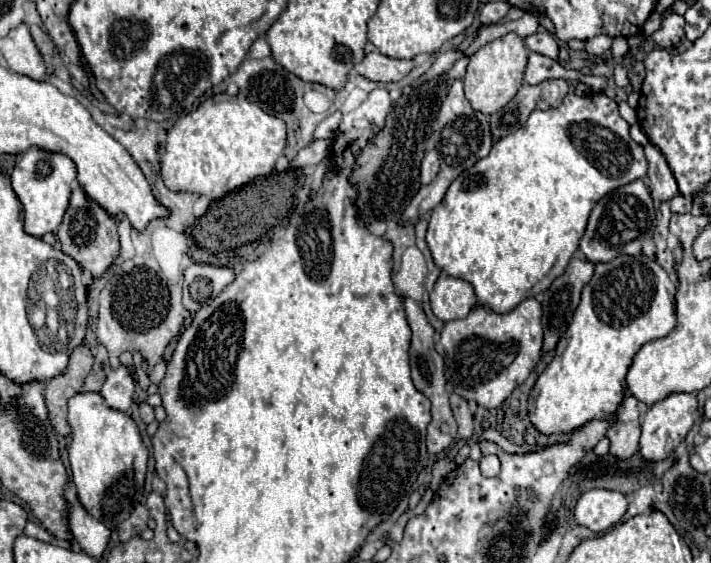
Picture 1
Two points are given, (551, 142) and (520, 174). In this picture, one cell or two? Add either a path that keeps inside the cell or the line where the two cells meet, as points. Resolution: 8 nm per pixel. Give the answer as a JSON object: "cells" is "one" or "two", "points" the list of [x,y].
{"cells":"one","points":[[530,162],[523,174]]}

